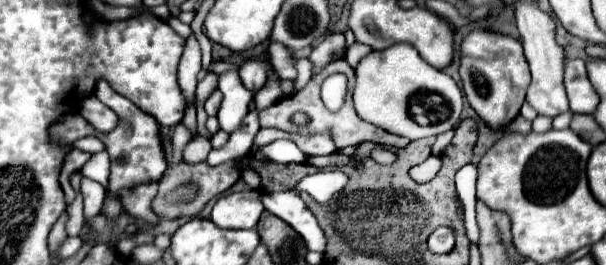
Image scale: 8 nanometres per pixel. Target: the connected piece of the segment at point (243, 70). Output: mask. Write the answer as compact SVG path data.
M245 59L239 67L239 75L249 89L259 89L267 81L269 61L267 59Z

